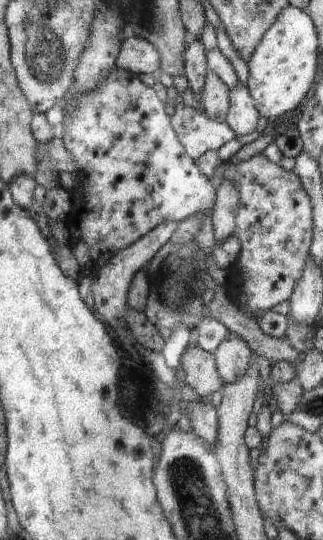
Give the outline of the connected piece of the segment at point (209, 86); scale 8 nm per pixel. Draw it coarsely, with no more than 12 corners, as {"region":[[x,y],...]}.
{"region":[[214,70],[202,88],[201,111],[225,122],[230,90]]}

